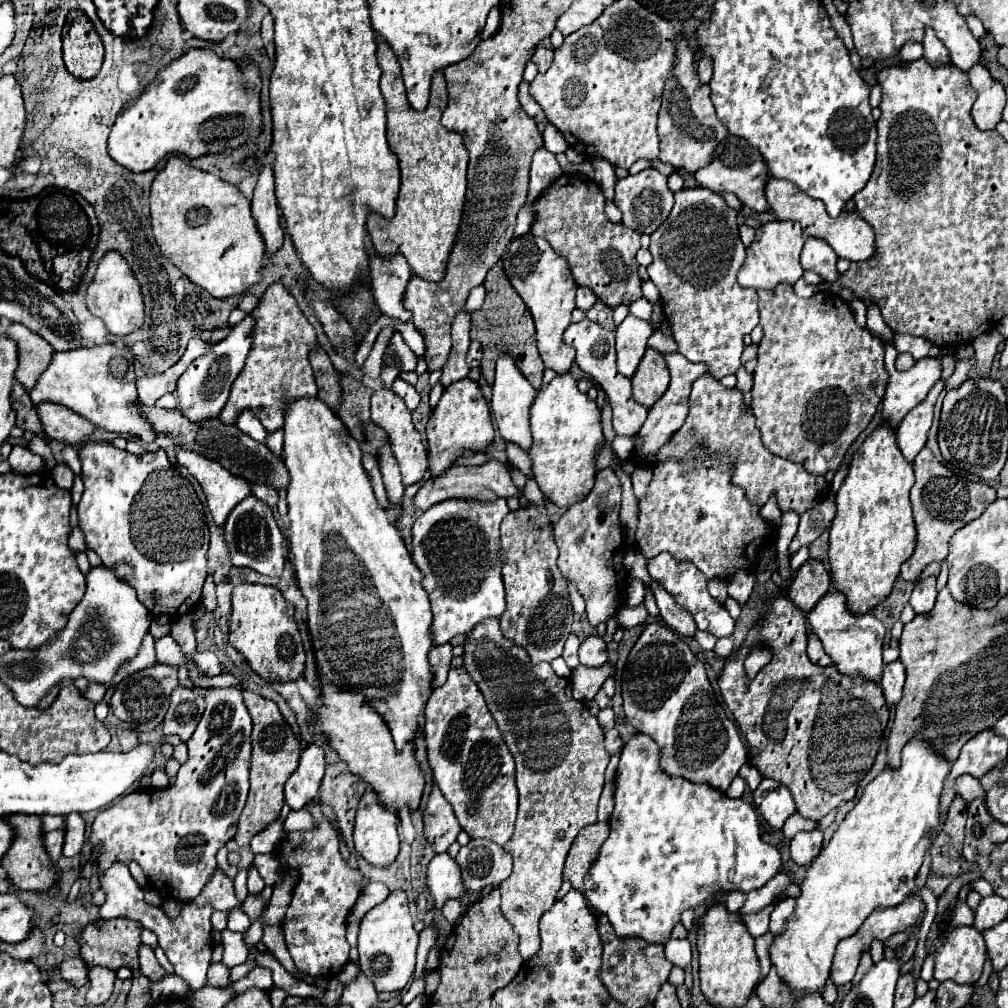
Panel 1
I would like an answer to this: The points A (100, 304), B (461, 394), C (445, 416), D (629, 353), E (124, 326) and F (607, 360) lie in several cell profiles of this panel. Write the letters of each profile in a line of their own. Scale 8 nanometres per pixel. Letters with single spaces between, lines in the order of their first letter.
A E
B C
D
F

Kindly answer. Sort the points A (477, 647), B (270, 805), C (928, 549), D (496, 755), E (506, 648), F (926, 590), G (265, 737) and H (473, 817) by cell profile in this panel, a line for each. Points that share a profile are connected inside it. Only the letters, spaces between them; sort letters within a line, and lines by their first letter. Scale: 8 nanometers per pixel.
A E
B G
C
D H
F

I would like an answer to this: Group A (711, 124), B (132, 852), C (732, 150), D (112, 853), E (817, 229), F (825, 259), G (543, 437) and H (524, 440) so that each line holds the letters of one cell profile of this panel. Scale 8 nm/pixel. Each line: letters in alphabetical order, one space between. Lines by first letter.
A
B D
C
E
F
G
H

